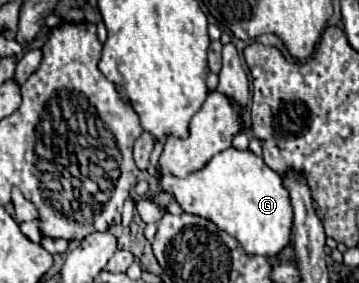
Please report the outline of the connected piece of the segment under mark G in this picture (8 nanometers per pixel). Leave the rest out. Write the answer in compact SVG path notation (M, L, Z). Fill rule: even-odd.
M229 147L217 153L203 169L181 179L163 175L159 169L157 175L161 191L171 193L185 213L213 221L219 229L235 237L249 255L277 255L289 243L293 225L289 193L281 183L281 175L249 149L239 151Z

